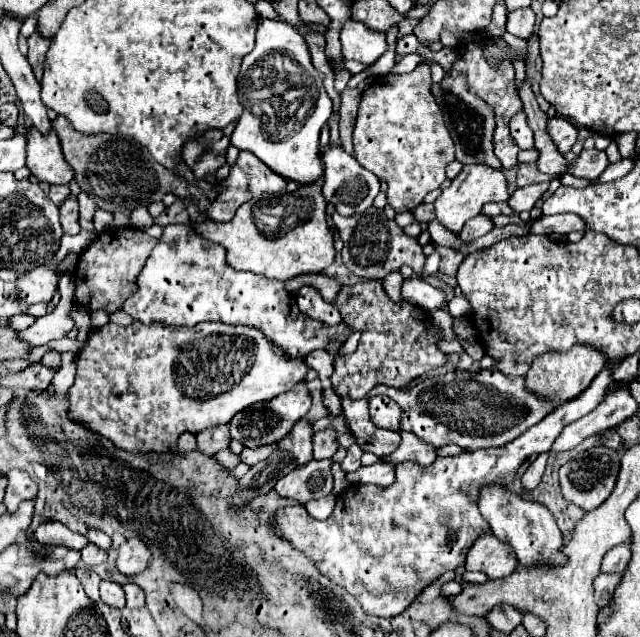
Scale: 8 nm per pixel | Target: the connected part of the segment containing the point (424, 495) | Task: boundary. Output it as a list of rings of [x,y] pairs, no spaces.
[[[622,359],[606,363],[604,371],[600,371],[576,399],[562,403],[524,435],[506,443],[506,447],[438,457],[428,467],[414,461],[400,463],[396,465],[396,481],[392,487],[380,489],[352,483],[338,495],[332,515],[324,521],[310,517],[304,505],[284,507],[276,511],[274,529],[310,557],[320,573],[346,587],[368,615],[396,617],[442,573],[464,565],[472,543],[490,531],[478,513],[478,489],[486,483],[508,485],[528,455],[548,451],[564,425],[588,415],[606,397],[608,387],[614,383],[612,371],[620,363]]]

